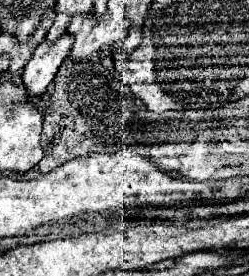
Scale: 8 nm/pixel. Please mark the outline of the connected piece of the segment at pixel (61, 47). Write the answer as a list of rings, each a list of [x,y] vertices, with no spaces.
[[[61,35],[55,43],[47,43],[47,39],[45,39],[43,43],[37,45],[33,57],[29,59],[29,63],[25,65],[25,71],[23,71],[23,83],[31,97],[43,95],[47,91],[59,65],[69,55],[71,43],[73,43],[73,39],[69,35]]]

